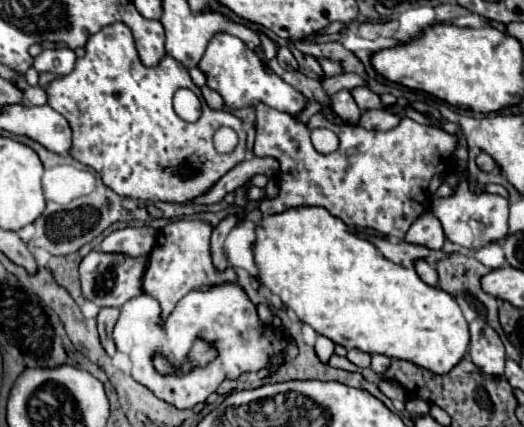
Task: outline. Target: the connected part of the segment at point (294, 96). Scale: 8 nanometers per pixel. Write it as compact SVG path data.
M218 32L214 38L208 42L208 48L200 60L200 70L208 78L208 86L216 90L228 108L238 110L244 106L256 106L256 104L266 104L274 110L288 112L288 114L298 114L306 108L308 100L302 92L294 90L288 82L284 82L278 74L268 72L264 66L264 60L256 54L256 50L248 48L240 38L228 34L228 32Z

